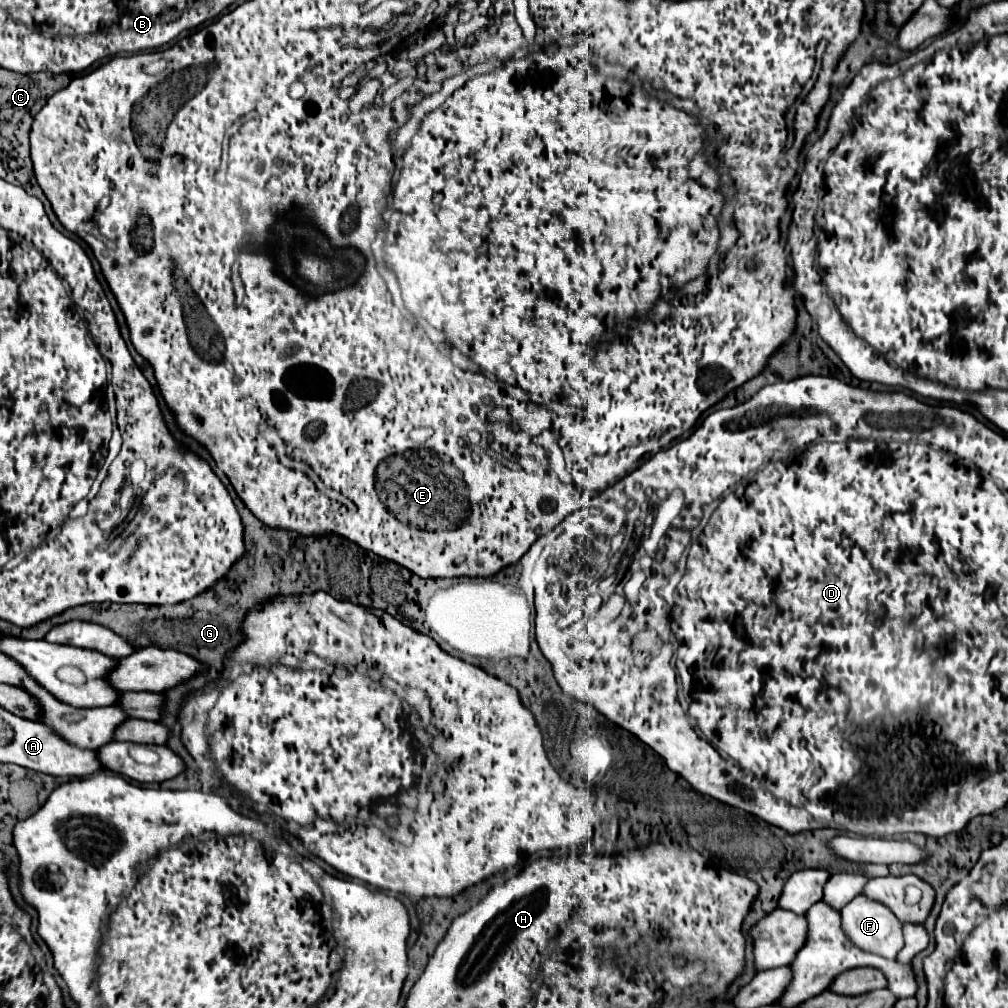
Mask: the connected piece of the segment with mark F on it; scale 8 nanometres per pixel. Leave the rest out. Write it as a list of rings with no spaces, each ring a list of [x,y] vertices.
[[[855,896],[847,906],[841,908],[839,914],[843,932],[847,932],[847,938],[851,938],[851,942],[855,942],[859,950],[867,950],[869,954],[879,954],[881,958],[895,960],[897,952],[903,948],[903,934],[901,934],[901,922],[887,906],[869,900],[867,896]]]

